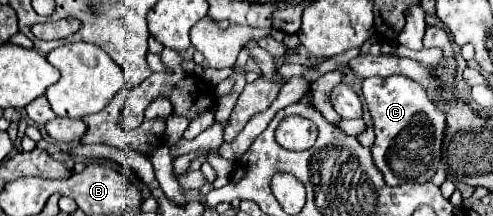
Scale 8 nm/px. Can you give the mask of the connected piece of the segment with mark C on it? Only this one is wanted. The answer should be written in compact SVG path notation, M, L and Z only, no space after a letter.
M375 76L363 80L363 98L375 126L375 142L371 146L373 164L383 174L385 182L389 186L429 182L441 162L445 116L429 100L425 88L407 76Z

